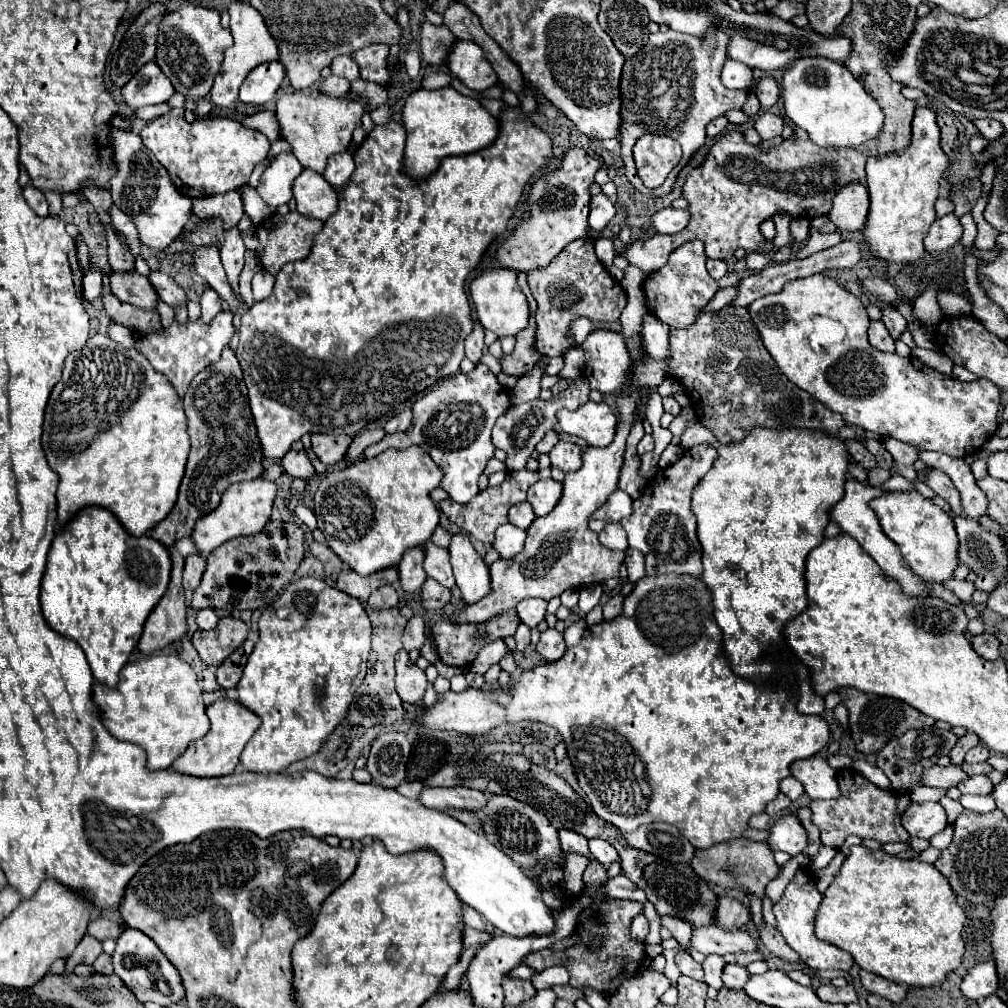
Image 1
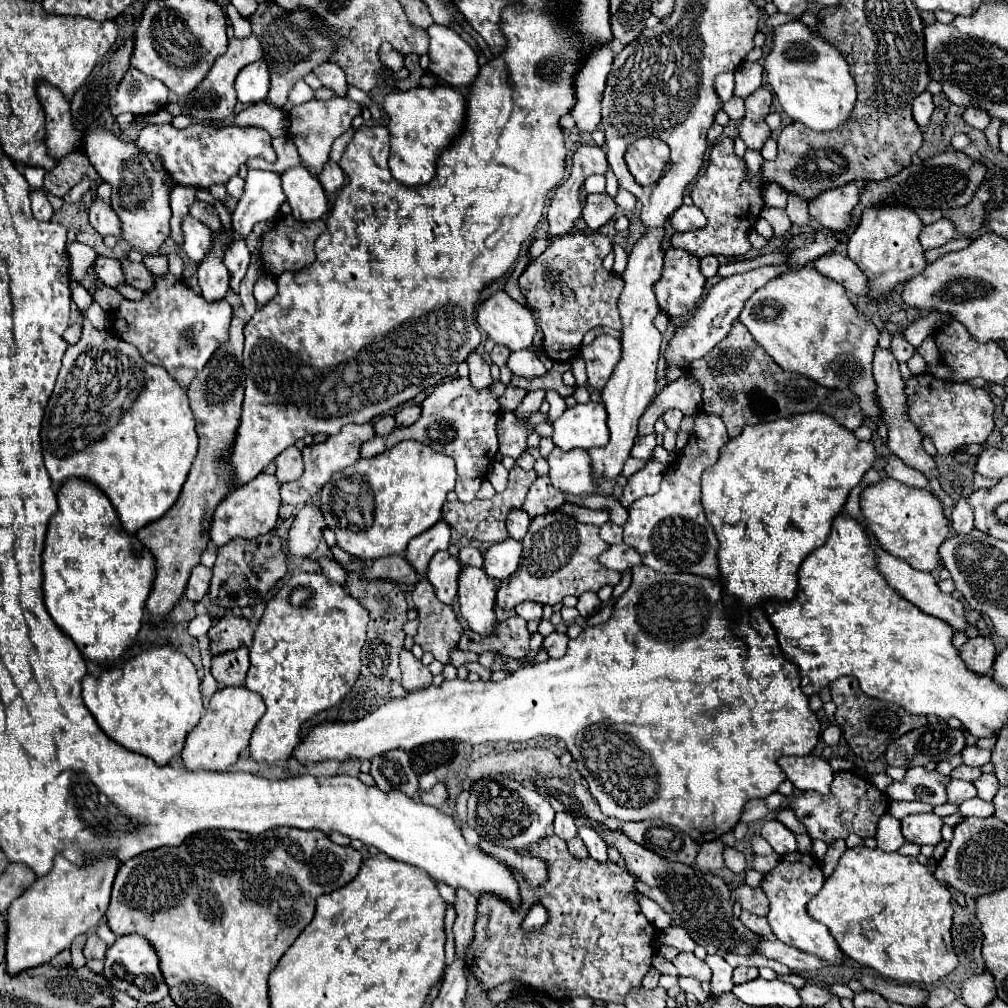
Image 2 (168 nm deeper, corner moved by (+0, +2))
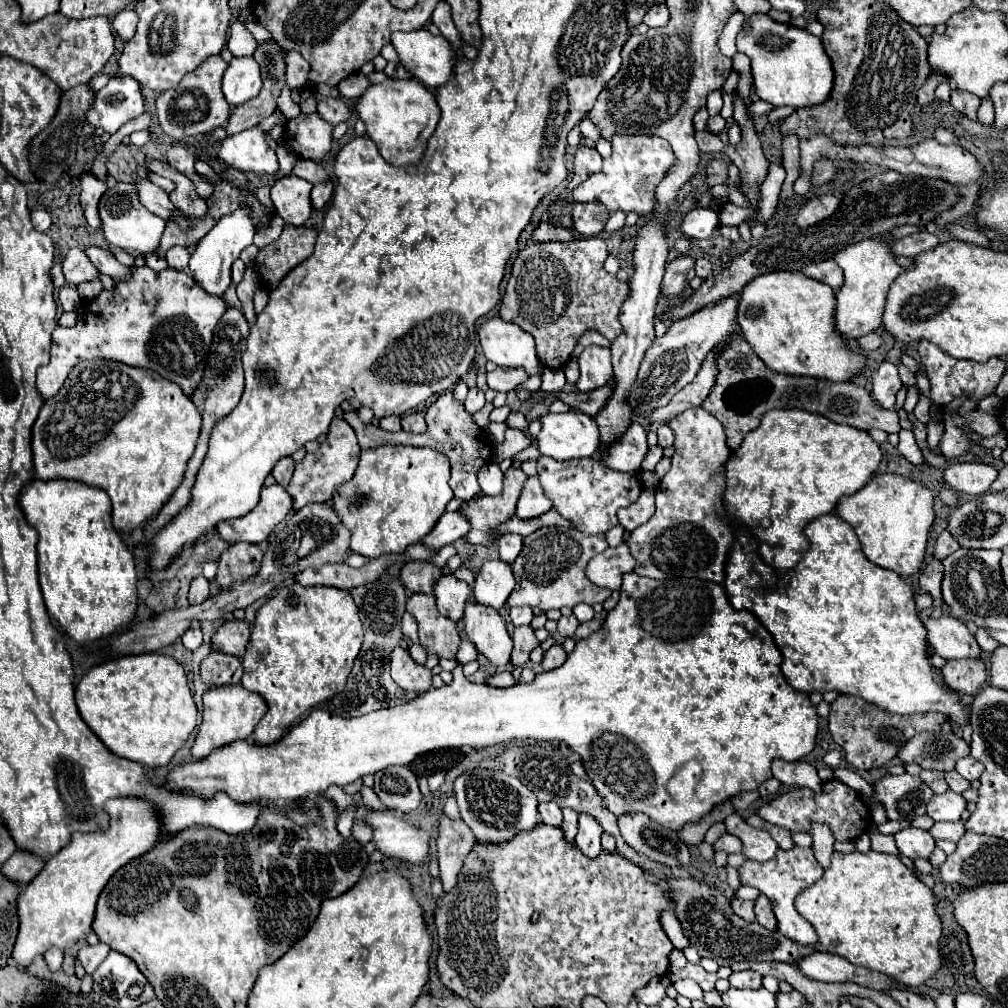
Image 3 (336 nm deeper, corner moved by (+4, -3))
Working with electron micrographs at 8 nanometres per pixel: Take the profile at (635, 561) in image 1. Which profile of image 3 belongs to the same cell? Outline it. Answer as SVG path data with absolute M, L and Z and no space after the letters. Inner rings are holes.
M620 544L616 548L606 548L602 554L594 556L586 566L586 576L604 588L616 590L622 586L622 574L632 572L636 566L636 560L632 558L626 544Z

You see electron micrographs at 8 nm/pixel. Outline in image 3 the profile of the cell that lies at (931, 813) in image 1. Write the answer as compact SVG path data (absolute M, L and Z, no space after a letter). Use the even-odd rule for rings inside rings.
M908 826L900 832L896 832L894 838L896 838L896 846L898 846L900 854L904 854L912 860L914 858L930 858L930 854L936 848L932 834L928 830L914 828L914 826Z

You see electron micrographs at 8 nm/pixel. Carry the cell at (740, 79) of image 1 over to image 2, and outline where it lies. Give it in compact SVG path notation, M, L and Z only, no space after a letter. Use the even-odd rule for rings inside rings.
M720 73L714 81L714 89L716 89L722 103L732 99L732 95L734 95L734 73Z

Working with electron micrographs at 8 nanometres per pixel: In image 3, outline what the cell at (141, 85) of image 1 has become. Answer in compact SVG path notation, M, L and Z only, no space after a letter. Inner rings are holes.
M114 76L96 92L96 100L86 118L94 128L104 128L104 132L114 134L122 124L138 118L142 112L144 96L140 84L132 76Z

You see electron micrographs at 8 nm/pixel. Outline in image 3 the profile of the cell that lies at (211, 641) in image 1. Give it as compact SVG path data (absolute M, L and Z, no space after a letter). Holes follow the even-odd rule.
M230 620L230 622L224 622L212 636L212 648L216 652L224 652L224 654L232 654L240 658L246 650L248 640L250 640L248 622Z

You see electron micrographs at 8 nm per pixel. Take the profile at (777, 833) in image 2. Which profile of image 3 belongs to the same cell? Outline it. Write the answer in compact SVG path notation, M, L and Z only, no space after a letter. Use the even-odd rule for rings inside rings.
M730 814L724 820L724 824L726 824L726 828L728 828L730 834L736 834L744 842L742 852L748 858L758 860L758 862L766 862L770 858L776 858L780 846L776 844L776 840L766 830L758 830L758 828L748 826L742 820L742 816L738 816L738 814Z

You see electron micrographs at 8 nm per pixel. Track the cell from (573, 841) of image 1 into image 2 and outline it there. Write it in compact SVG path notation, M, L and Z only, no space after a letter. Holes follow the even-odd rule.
M560 809L560 811L556 813L552 827L554 827L554 833L556 833L560 839L564 839L564 841L570 841L572 837L578 835L578 827L576 827L576 821L574 821L572 813L568 813L568 811L564 811L564 809Z

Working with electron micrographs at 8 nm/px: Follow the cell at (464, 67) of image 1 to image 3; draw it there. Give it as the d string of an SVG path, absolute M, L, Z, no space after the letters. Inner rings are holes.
M420 28L416 32L396 32L396 34L392 34L392 44L394 44L400 60L404 62L404 68L410 70L424 86L434 90L438 86L444 86L454 76L458 56L456 56L452 44L444 36L434 36L428 30Z

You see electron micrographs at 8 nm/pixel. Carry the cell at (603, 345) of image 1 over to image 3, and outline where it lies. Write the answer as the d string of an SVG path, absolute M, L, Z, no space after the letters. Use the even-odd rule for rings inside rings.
M588 346L580 356L580 378L576 388L580 392L590 392L606 386L612 380L612 364L610 364L610 348Z

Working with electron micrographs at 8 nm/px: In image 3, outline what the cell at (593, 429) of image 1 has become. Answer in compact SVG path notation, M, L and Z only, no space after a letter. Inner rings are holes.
M582 412L546 414L542 420L542 432L538 434L538 450L544 456L556 460L586 458L600 446L598 426L592 416Z

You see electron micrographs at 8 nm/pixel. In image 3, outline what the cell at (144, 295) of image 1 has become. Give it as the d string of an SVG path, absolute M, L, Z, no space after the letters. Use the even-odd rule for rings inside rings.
M72 248L64 260L62 260L62 270L64 270L64 276L66 276L66 282L68 284L82 284L82 282L90 282L90 280L96 280L100 276L100 272L96 270L96 266L88 260L88 256L78 250L78 248Z

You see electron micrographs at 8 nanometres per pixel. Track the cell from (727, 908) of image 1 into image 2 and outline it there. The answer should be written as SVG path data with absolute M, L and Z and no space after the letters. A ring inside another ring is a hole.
M742 885L734 891L736 899L740 901L742 909L748 909L750 913L756 913L760 917L766 917L768 915L768 897L762 893L760 887L752 889L748 885Z

